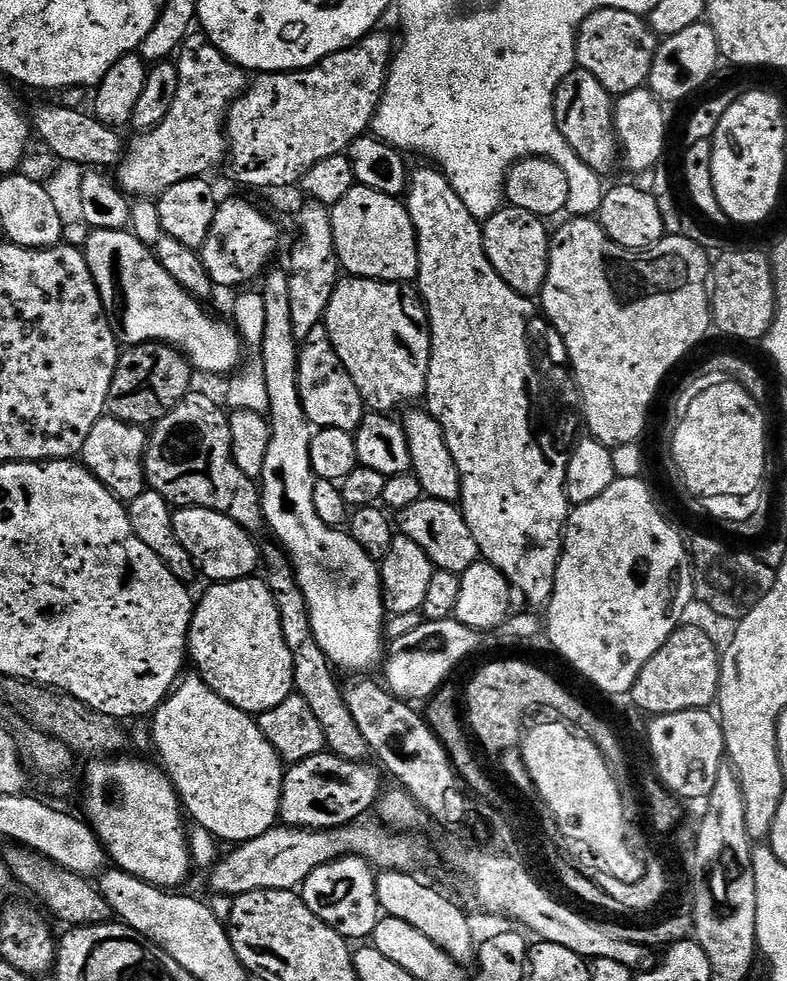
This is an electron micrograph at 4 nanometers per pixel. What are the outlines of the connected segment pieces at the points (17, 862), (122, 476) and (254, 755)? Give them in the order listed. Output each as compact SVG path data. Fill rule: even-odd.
M8 846L2 856L2 862L8 867L8 875L24 888L40 895L40 900L61 920L64 926L83 926L85 924L106 924L113 919L112 908L104 900L99 887L91 879L58 868L51 860L37 856L19 846Z
M105 414L94 430L90 430L79 459L104 488L108 488L119 500L131 502L146 490L144 452L148 449L148 437L149 433L141 425L127 424Z
M185 675L173 688L172 695L156 707L150 720L152 740L160 755L159 763L172 779L185 813L191 819L193 816L210 835L220 840L233 840L231 843L239 846L277 827L286 765L274 746L266 742L259 723L249 713L238 710L210 690L199 675L191 675Z

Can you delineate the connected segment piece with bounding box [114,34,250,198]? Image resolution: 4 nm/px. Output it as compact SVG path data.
M189 34L185 37L174 63L178 70L178 94L174 98L174 106L170 106L170 114L162 118L156 128L139 133L136 141L127 145L124 156L114 172L116 184L132 198L159 198L170 186L183 180L195 180L203 177L204 172L211 170L215 164L223 165L226 160L226 117L231 104L243 92L248 90L250 76L240 68L214 42L210 42L203 34Z

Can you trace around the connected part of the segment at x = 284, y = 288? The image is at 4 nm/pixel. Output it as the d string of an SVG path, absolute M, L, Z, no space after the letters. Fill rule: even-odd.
M283 267L275 268L263 277L265 280L262 307L266 310L266 326L263 336L258 340L258 359L264 366L264 377L270 394L267 415L271 423L269 449L266 450L265 465L262 466L258 479L260 503L264 506L264 522L267 531L272 531L277 536L275 539L279 547L284 549L292 562L292 571L296 573L296 581L308 603L314 638L318 638L318 646L322 646L326 658L333 668L341 673L368 674L375 664L377 667L381 663L386 652L384 585L380 583L377 561L371 560L366 550L362 550L362 546L358 546L358 542L354 542L354 538L349 536L347 531L326 525L315 512L318 503L318 481L310 466L310 442L314 429L308 423L306 410L302 410L302 398L298 390L300 344L294 334L294 326L290 326L290 282Z

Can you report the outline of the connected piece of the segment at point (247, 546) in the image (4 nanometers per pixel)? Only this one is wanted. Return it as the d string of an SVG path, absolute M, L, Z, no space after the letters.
M190 507L177 509L172 516L174 522L174 530L178 535L178 540L185 547L186 552L190 554L195 561L197 569L202 576L206 576L213 583L222 581L244 580L246 577L253 575L259 567L259 545L253 538L251 533L245 531L244 528L238 526L233 519L218 511L206 510L204 507Z

